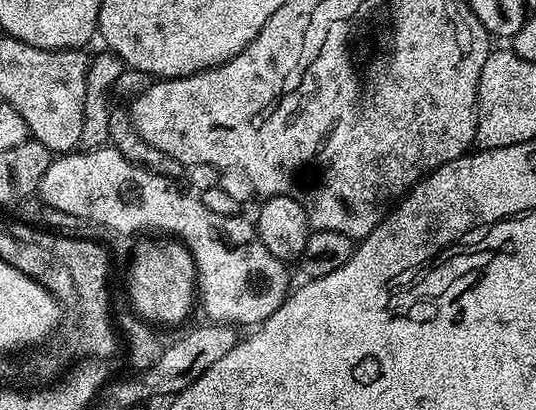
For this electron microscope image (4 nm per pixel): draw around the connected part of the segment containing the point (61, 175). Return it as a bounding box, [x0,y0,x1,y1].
[37,145,289,325]

